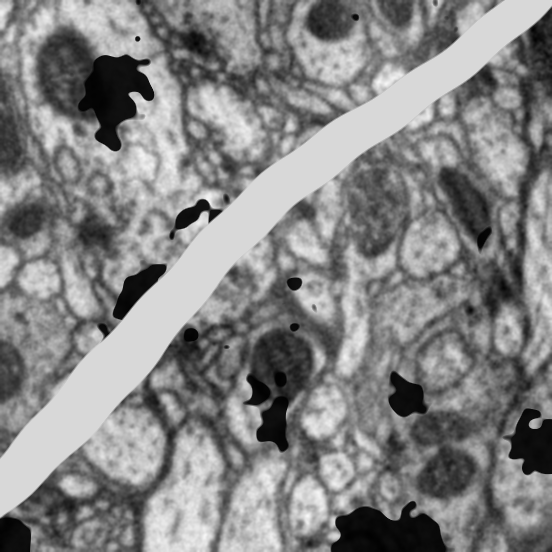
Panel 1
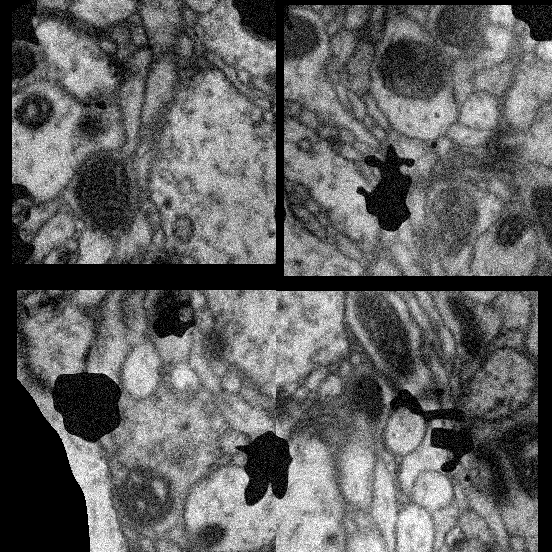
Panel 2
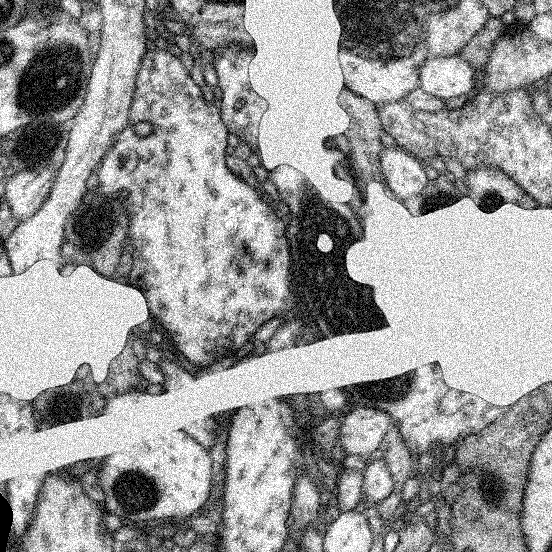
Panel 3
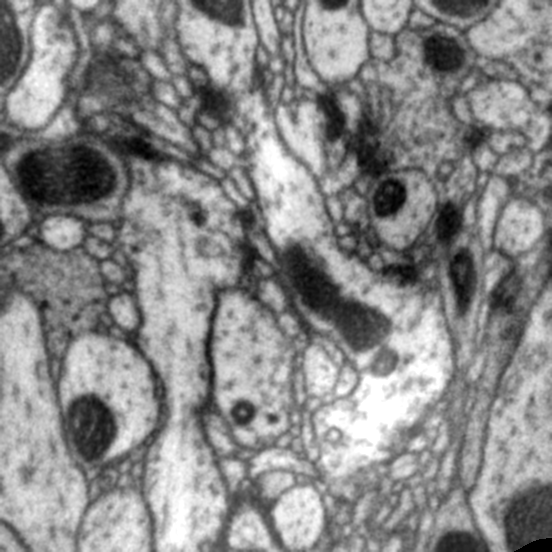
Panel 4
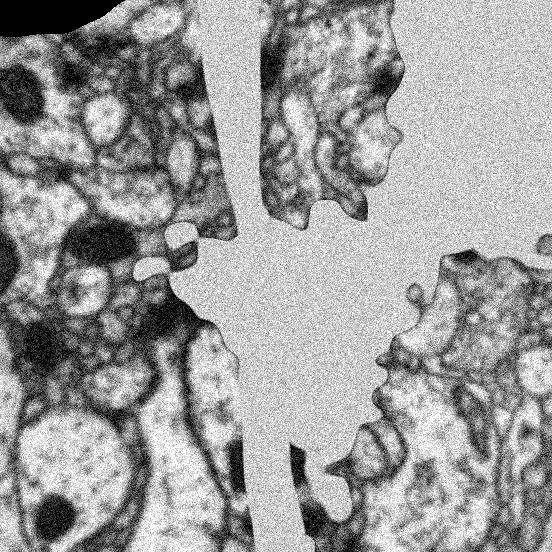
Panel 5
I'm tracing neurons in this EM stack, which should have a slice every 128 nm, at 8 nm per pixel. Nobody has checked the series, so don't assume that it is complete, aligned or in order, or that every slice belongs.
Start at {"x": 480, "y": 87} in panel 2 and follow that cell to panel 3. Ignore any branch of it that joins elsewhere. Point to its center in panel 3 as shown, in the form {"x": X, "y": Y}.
{"x": 476, "y": 53}

